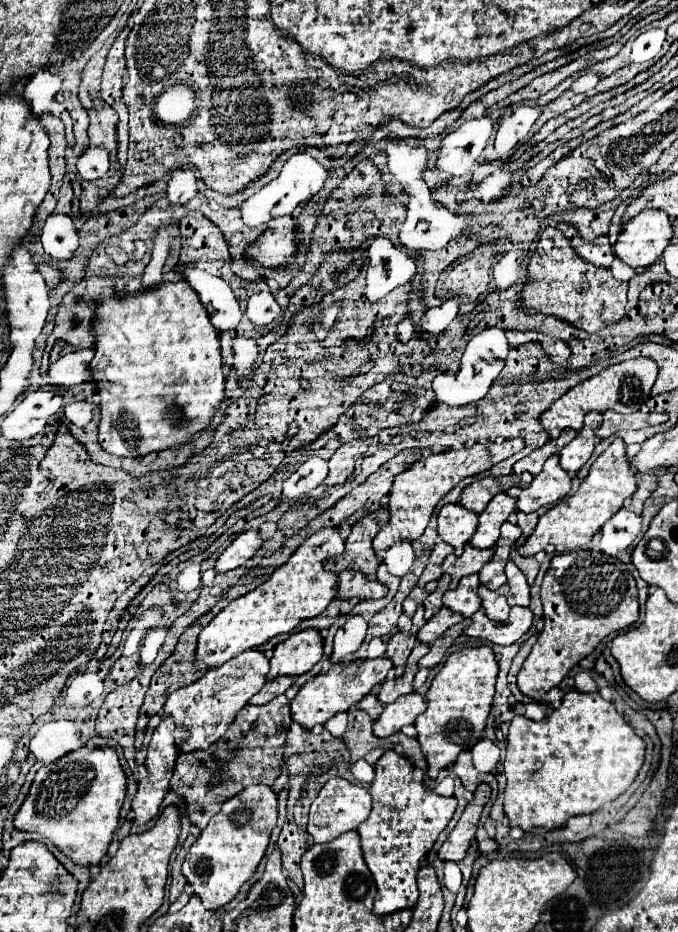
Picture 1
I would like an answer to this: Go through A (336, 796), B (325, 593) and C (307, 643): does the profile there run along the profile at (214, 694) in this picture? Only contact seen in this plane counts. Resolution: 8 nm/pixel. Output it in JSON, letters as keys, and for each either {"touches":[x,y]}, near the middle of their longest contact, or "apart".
{"A":"apart","B":{"touches":[230,658]},"C":{"touches":[269,670]}}

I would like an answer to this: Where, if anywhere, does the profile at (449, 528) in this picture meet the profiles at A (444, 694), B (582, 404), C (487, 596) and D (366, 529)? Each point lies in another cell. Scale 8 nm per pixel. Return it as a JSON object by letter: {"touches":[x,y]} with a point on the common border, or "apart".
{"A":"apart","B":"apart","C":"apart","D":"apart"}

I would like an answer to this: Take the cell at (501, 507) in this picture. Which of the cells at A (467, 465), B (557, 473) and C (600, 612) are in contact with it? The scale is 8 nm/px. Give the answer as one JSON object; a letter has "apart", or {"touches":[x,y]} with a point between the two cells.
{"A":"apart","B":{"touches":[513,498]},"C":"apart"}

